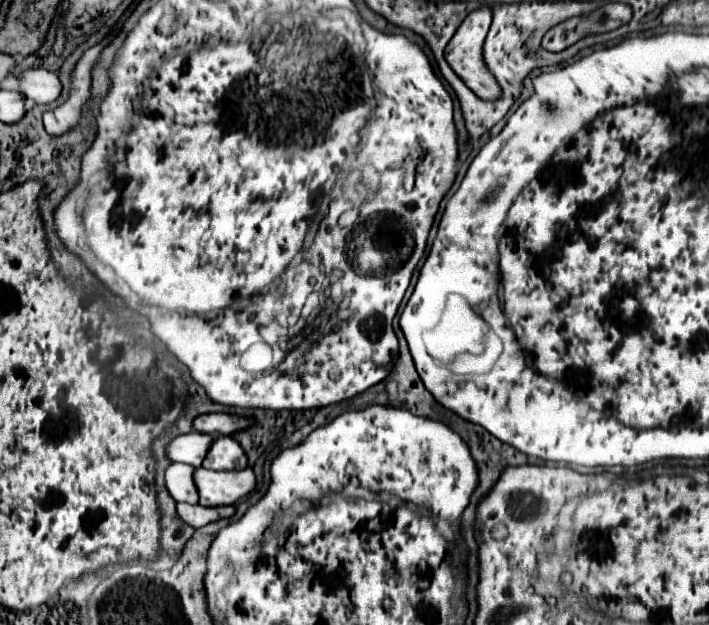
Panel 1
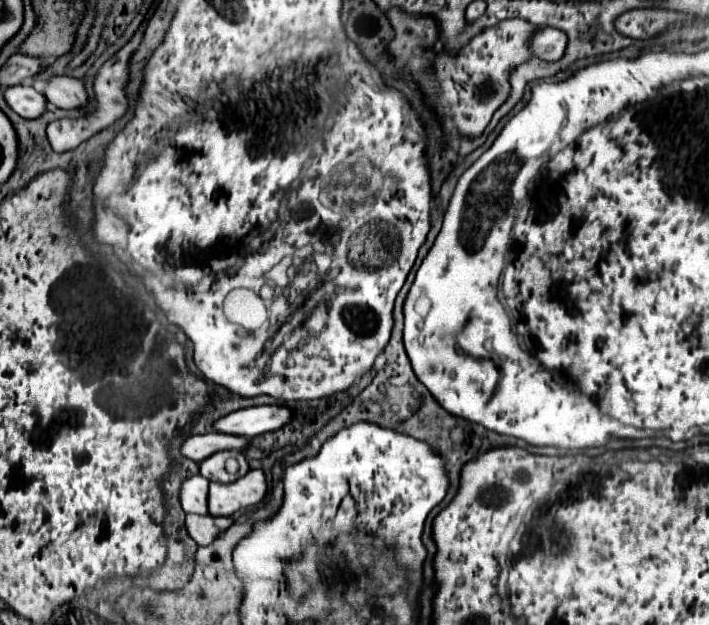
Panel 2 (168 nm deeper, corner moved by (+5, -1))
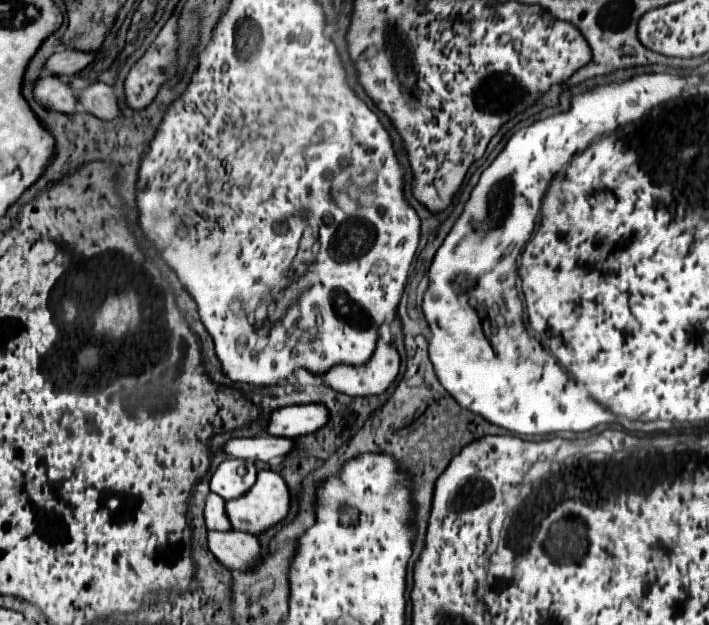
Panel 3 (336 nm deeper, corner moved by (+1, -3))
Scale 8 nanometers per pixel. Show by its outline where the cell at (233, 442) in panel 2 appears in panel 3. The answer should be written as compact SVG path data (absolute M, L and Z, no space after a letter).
M262 435L262 437L252 437L252 439L232 439L226 443L226 453L238 459L270 461L274 457L288 455L290 451L294 451L294 447L296 447L294 439Z

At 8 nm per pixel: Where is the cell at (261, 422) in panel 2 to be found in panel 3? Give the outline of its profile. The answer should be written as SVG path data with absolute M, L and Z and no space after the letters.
M292 405L272 413L268 423L268 433L278 437L302 437L322 429L330 419L330 413L324 405Z

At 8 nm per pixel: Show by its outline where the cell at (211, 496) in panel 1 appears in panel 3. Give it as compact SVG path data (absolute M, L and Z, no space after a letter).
M258 471L258 481L252 487L252 491L248 491L246 495L226 501L226 513L232 521L232 527L236 531L248 531L250 535L260 535L266 533L268 529L276 527L280 521L284 521L288 517L290 511L290 491L286 481L274 473L274 471Z

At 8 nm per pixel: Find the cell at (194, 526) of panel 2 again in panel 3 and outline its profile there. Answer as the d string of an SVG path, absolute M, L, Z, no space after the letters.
M208 531L208 549L228 569L238 571L260 559L260 543L254 535L242 531Z

